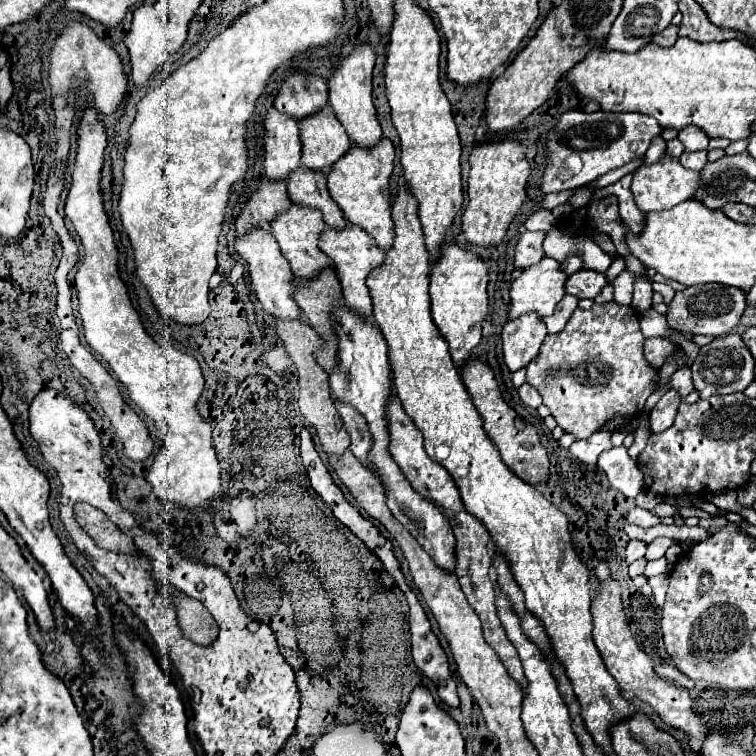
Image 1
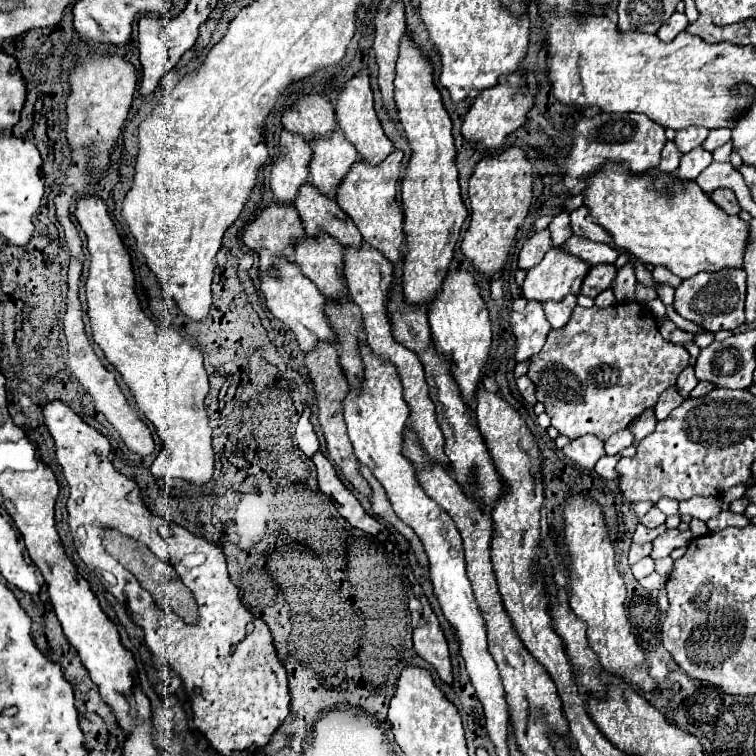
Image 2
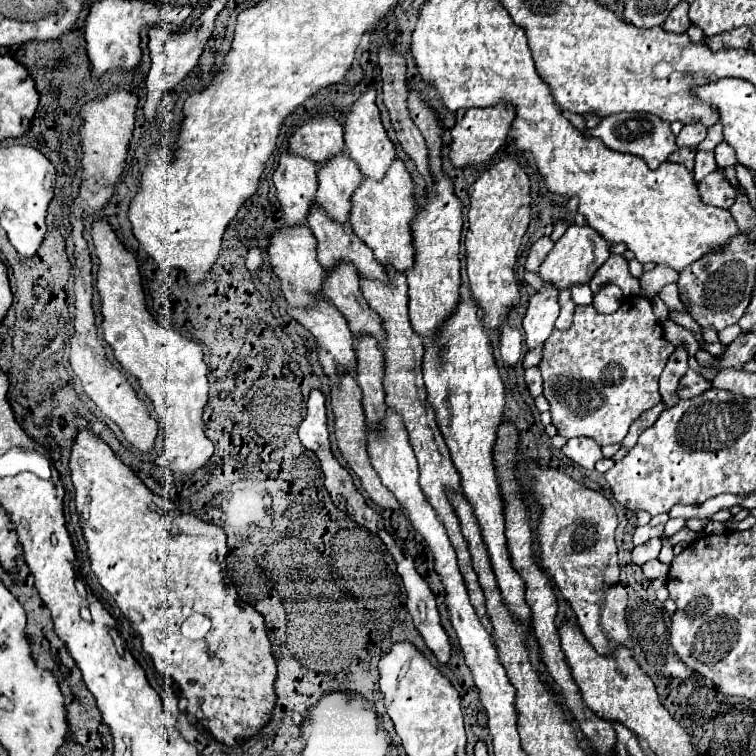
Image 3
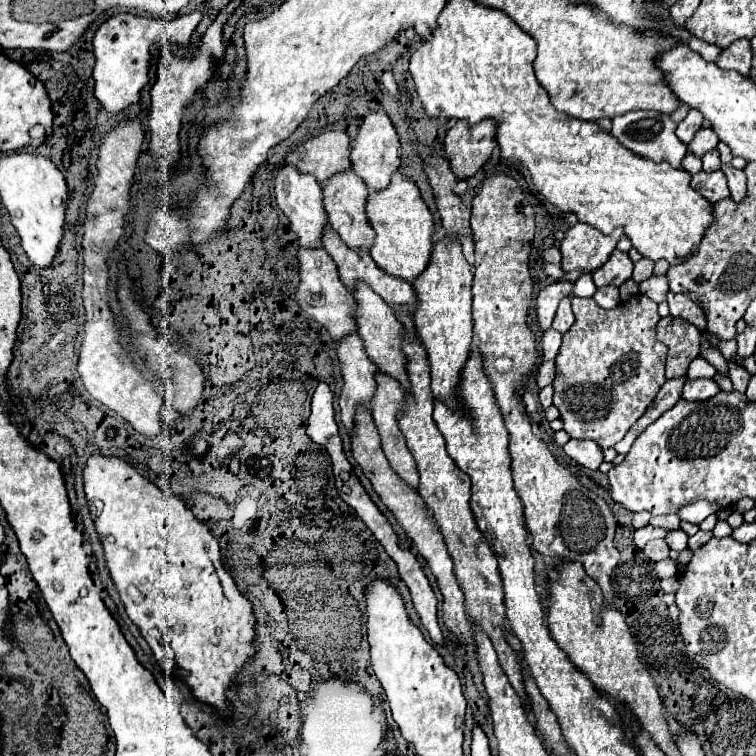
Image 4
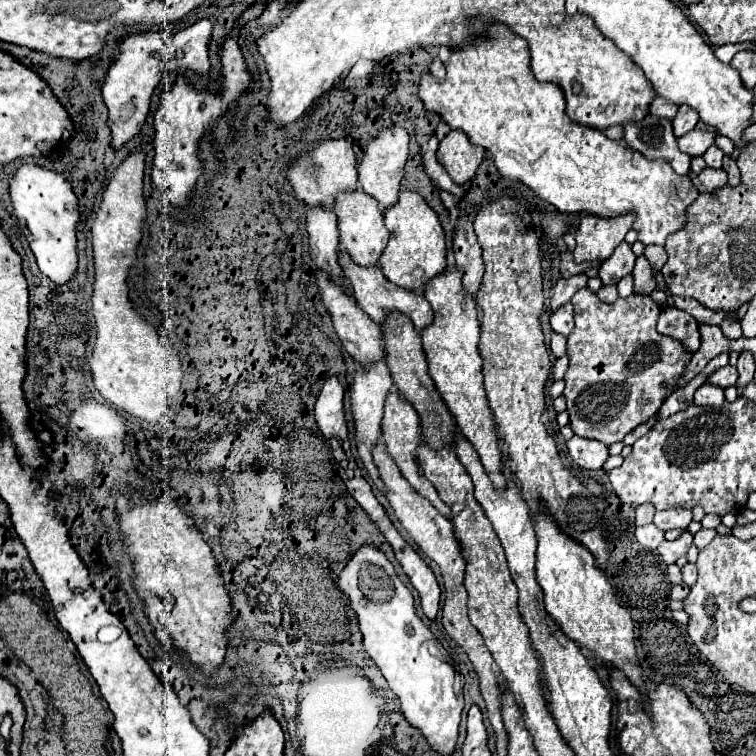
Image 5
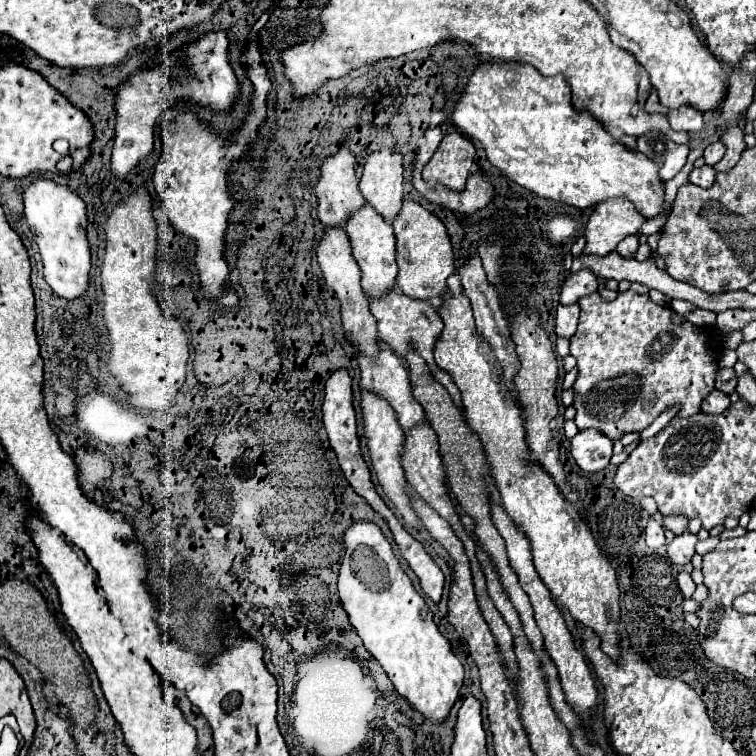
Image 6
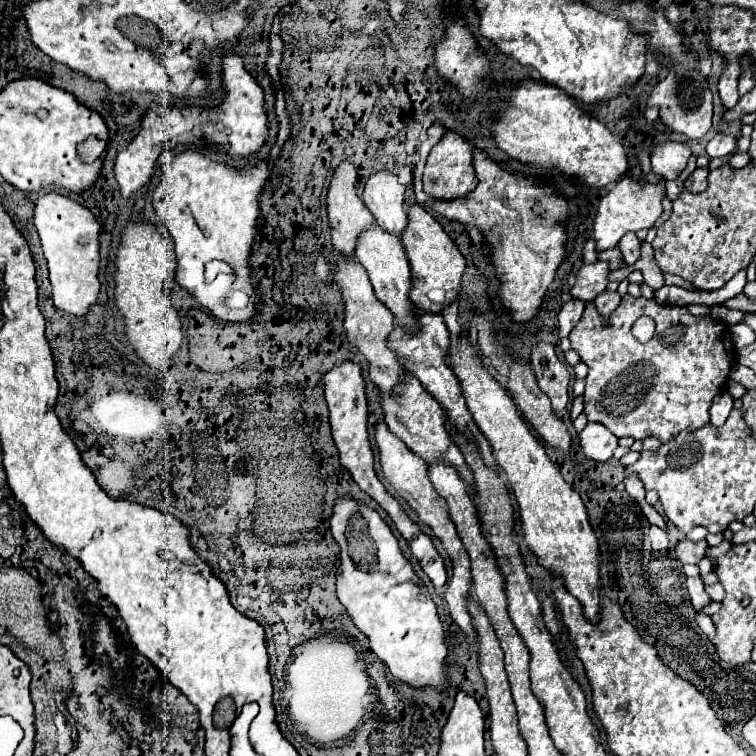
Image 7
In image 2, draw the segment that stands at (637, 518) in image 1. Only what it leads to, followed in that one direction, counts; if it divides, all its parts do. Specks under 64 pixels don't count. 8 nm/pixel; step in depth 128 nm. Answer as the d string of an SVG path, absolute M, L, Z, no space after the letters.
M652 506L652 508L648 510L648 514L640 518L640 522L644 522L648 528L656 528L656 526L664 524L664 520L666 520L666 516L664 516L656 506Z

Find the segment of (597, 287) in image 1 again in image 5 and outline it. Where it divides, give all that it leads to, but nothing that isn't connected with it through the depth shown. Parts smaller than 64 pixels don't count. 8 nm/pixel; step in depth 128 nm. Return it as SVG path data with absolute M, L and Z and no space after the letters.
M622 242L620 246L616 246L614 254L608 260L604 260L598 270L603 285L616 285L618 280L628 276L632 272L634 260L636 260L636 256L628 242Z

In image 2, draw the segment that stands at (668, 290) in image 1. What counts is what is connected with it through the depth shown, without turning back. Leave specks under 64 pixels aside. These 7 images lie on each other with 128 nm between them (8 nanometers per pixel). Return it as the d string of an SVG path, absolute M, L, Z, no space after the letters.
M673 305L666 306L666 316L668 316L668 318L673 321L678 328L692 334L700 334L707 332L702 327L697 326L695 323L683 319L678 313L675 312Z

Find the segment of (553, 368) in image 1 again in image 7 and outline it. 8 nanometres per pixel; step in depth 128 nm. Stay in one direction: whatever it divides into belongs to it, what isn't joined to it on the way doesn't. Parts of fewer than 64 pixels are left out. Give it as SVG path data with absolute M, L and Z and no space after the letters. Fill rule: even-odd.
M626 294L626 296L622 298L620 306L616 308L616 312L614 312L608 320L600 318L598 312L596 312L596 308L594 308L594 304L588 302L588 304L586 304L586 310L584 310L584 314L582 314L582 320L572 328L572 332L570 332L568 338L570 338L570 342L572 342L572 348L580 354L582 362L590 368L590 370L588 370L588 376L586 376L586 390L584 390L584 414L588 416L590 422L600 422L600 424L604 424L604 426L606 426L614 436L618 436L618 438L622 438L622 436L632 436L632 438L636 438L636 440L644 440L644 438L650 438L650 436L652 436L652 438L658 438L662 444L666 444L666 442L670 442L672 438L676 438L682 430L696 430L696 428L702 428L704 424L710 422L710 406L712 406L714 396L724 390L724 386L726 386L726 382L728 382L728 376L730 376L730 370L736 366L734 348L732 348L732 344L730 344L730 336L728 336L728 326L726 326L726 324L716 322L716 320L710 318L710 316L694 316L694 314L688 310L688 306L660 306L660 304L656 304L654 300L648 300L648 298L644 298L644 296L634 298L634 296ZM640 316L650 316L650 318L656 322L656 334L654 334L654 338L652 338L650 342L646 342L646 344L640 344L640 342L632 336L632 332L630 332L632 324L634 324Z

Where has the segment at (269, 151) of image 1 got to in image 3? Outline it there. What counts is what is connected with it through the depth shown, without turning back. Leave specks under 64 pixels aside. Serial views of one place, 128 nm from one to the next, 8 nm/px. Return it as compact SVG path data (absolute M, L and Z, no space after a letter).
M286 150L280 156L280 164L272 174L272 180L276 186L276 198L284 212L284 222L290 228L306 224L318 190L316 164L300 156L292 156Z

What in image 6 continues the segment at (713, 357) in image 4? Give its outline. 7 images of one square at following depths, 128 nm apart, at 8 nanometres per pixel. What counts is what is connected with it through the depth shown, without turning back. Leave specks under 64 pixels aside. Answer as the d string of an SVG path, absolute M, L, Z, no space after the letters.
M720 368L718 370L718 376L716 376L716 388L726 392L726 394L732 394L734 388L736 388L736 376L734 376L734 368Z

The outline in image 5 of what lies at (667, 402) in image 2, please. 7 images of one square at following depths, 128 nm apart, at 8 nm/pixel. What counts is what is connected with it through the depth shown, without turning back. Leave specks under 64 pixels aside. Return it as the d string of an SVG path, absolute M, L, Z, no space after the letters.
M664 308L658 318L658 332L672 336L684 344L690 352L696 352L700 346L700 332L696 320L678 308Z

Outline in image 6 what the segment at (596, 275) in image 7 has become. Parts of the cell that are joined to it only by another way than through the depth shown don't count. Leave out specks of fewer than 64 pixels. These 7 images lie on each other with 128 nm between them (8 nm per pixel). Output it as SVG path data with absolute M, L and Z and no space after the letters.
M588 268L576 272L576 274L570 274L562 286L562 292L560 292L560 302L562 304L574 304L578 302L582 296L588 296L588 294L594 294L598 292L598 280L596 280L596 274Z

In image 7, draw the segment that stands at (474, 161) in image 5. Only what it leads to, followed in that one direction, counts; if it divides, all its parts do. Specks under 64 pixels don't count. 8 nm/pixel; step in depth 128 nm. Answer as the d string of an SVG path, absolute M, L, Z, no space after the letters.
M448 130L428 154L424 168L424 192L438 200L454 200L470 194L476 186L478 186L478 178L472 166L472 148L460 134Z

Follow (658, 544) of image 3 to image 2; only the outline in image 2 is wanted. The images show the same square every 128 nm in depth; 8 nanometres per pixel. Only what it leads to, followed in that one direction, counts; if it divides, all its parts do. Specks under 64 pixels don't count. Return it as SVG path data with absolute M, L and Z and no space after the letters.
M648 542L648 544L632 544L632 548L630 548L630 564L636 564L638 560L642 560L642 558L646 558L646 556L650 556L650 552L652 552L652 544Z

